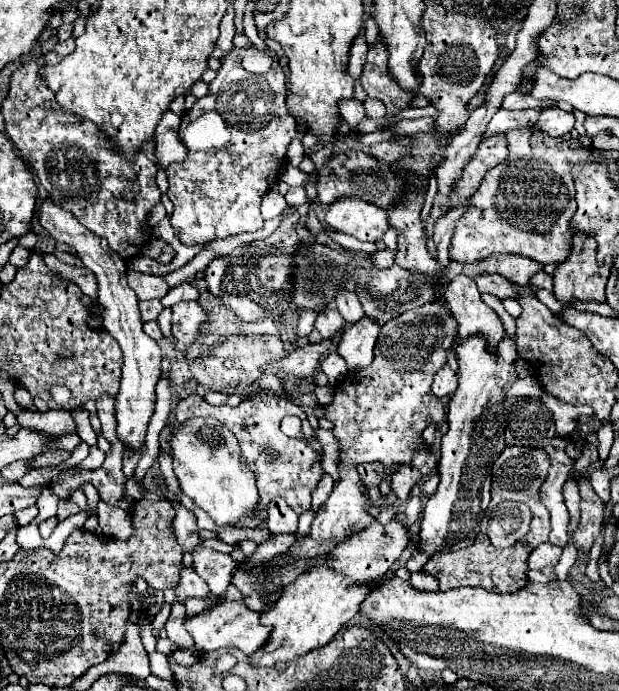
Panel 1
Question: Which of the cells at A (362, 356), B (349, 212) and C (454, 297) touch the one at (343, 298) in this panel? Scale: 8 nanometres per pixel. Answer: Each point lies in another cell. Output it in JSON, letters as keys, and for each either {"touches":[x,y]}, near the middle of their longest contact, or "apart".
{"A":{"touches":[358,320]},"B":"apart","C":"apart"}

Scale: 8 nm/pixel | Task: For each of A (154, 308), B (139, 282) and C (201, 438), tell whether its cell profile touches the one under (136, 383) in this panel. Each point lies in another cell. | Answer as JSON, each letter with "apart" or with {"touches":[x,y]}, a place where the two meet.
{"A":{"touches":[140,312]},"B":{"touches":[129,286]},"C":"apart"}

